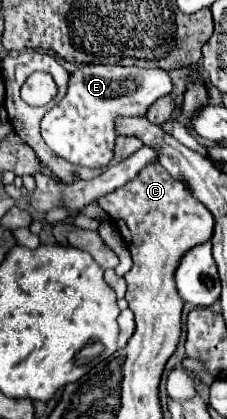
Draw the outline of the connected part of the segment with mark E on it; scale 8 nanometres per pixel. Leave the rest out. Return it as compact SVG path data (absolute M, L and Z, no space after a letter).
M80 65L76 71L70 73L68 79L68 91L64 99L54 105L42 119L42 137L46 145L66 161L82 167L106 167L114 157L114 141L116 141L116 129L114 121L118 117L144 117L148 107L168 95L172 91L172 81L168 71L160 69L140 69L140 67L118 67L118 65Z

